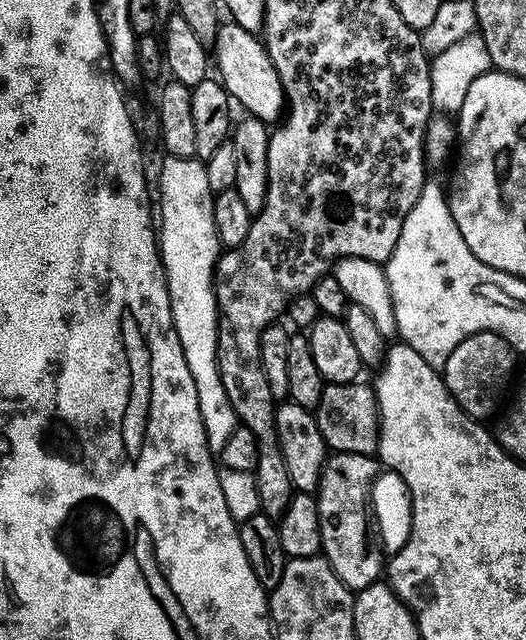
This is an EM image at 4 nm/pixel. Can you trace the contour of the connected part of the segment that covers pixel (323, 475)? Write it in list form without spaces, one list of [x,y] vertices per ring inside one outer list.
[[[333,452],[320,472],[315,494],[320,516],[320,548],[334,575],[342,579],[347,589],[359,591],[381,580],[386,561],[370,524],[372,485],[378,474],[378,461],[367,453]]]

